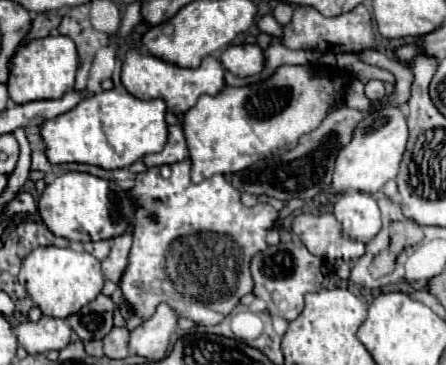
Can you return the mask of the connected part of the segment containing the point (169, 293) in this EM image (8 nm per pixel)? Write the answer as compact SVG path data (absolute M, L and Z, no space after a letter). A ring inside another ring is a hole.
M184 159L172 165L148 167L144 173L136 175L136 187L130 193L140 201L140 209L134 221L134 241L128 257L128 267L120 279L120 289L134 315L142 319L152 317L156 305L164 301L178 313L178 317L188 317L196 325L216 325L218 317L224 319L238 305L238 301L252 291L248 261L258 251L264 251L268 247L266 233L274 227L278 213L270 203L244 207L240 193L236 193L236 189L228 185L224 175L214 175L200 185L194 185L188 171L190 161ZM150 215L154 215L156 221L150 221Z

